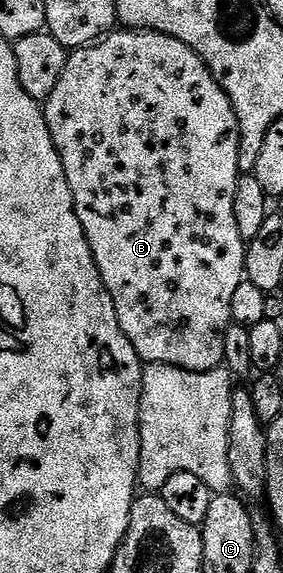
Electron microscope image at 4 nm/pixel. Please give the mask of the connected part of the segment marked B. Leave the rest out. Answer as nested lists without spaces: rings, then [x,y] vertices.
[[[120,28],[108,33],[94,44],[68,52],[65,71],[53,87],[53,95],[43,105],[43,114],[53,135],[53,143],[65,167],[65,179],[73,191],[77,219],[85,231],[85,239],[93,251],[101,279],[113,299],[117,323],[125,331],[125,339],[133,343],[133,351],[149,365],[172,365],[185,371],[207,373],[223,365],[225,331],[233,324],[231,308],[237,287],[245,280],[245,255],[247,242],[237,231],[237,215],[233,215],[233,195],[237,195],[239,171],[239,124],[229,95],[211,74],[209,67],[181,39],[158,33],[152,29]]]

